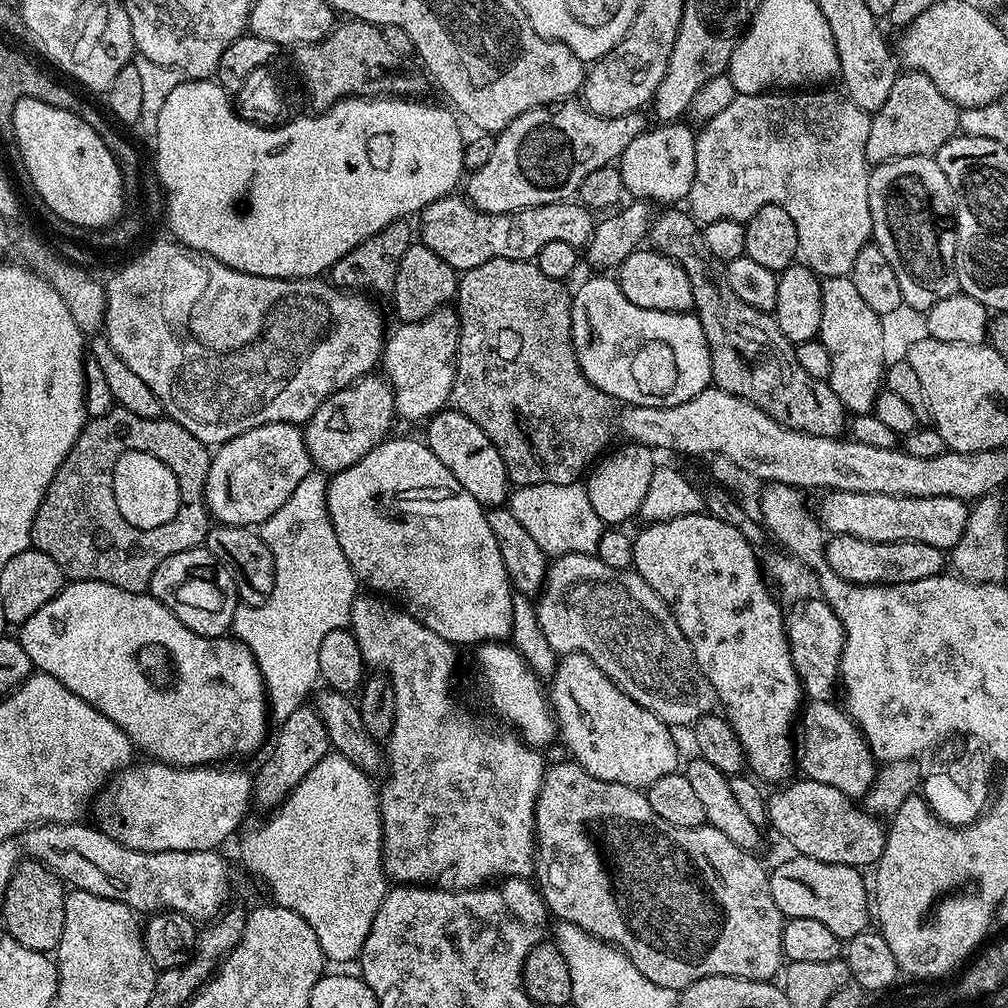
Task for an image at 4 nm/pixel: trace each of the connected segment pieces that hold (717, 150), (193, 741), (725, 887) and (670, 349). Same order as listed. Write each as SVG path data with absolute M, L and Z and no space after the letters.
M792 90L787 94L761 94L759 96L733 95L733 100L721 112L716 112L708 120L704 129L696 132L696 169L694 182L686 201L691 215L701 225L719 220L739 220L747 222L762 206L777 204L794 218L794 230L798 230L799 259L808 265L810 271L821 278L829 276L847 276L854 266L854 258L858 258L858 250L862 250L873 239L872 215L868 201L868 173L870 165L866 158L866 138L870 134L871 115L864 112L847 95L828 90Z
M73 580L65 583L64 589L38 614L34 614L19 625L18 639L20 645L26 650L26 654L32 660L33 669L50 674L66 686L66 690L74 690L82 702L90 702L94 710L106 714L110 722L114 722L123 732L132 739L133 745L145 752L145 757L162 764L173 764L175 768L199 768L210 764L219 764L221 762L231 761L236 755L248 756L251 752L256 752L264 744L264 739L268 736L268 720L270 721L270 705L268 702L268 693L264 690L264 679L258 670L258 662L254 654L243 644L241 640L235 638L217 638L214 636L203 636L194 634L162 602L158 602L150 594L143 592L127 592L118 586L110 586L106 582L97 580Z
M575 762L568 764L556 764L547 769L544 781L540 787L537 800L537 849L536 862L534 865L535 879L540 879L538 891L544 898L548 911L557 921L565 924L573 924L586 934L613 945L624 952L638 966L650 982L658 982L658 986L666 986L683 990L702 978L711 976L737 976L743 980L766 980L771 981L772 975L781 971L785 963L784 951L782 950L782 930L786 917L780 913L778 906L774 906L774 894L770 894L770 872L762 861L749 849L734 846L722 830L714 830L708 823L700 828L683 828L682 826L670 826L663 818L654 814L647 795L639 788L622 786L618 782L602 782L602 778L594 778L584 767Z
M592 274L572 296L572 334L582 374L598 390L624 406L678 406L712 384L712 363L702 322L692 312L663 312L634 306L608 274Z

